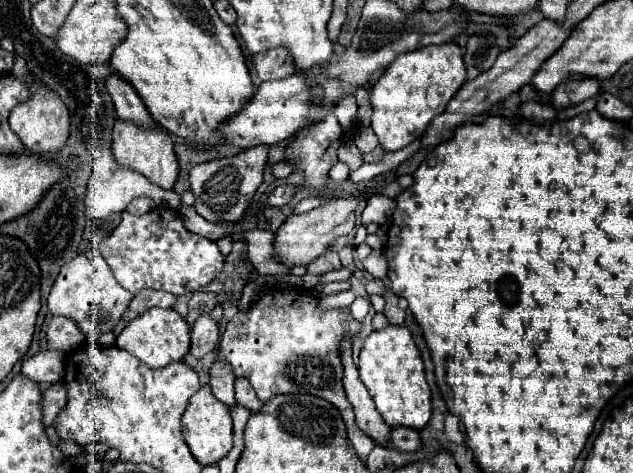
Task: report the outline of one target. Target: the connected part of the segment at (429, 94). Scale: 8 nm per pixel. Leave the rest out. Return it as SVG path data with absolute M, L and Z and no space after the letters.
M456 43L428 45L398 55L390 67L374 83L372 101L372 123L380 145L386 151L398 151L420 137L430 121L446 111L448 101L466 81L466 67L462 61L462 49Z

